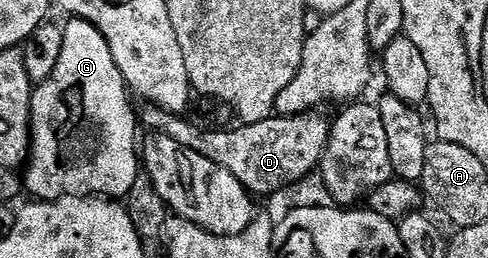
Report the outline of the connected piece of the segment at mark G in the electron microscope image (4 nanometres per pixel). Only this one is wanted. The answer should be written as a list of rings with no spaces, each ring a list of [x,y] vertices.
[[[70,17],[68,21],[69,23],[64,23],[63,26],[63,53],[59,56],[59,64],[55,64],[55,72],[51,72],[49,79],[46,82],[40,83],[33,92],[33,103],[31,104],[33,136],[31,139],[29,161],[23,170],[23,186],[28,193],[29,190],[33,193],[30,195],[34,199],[43,202],[58,202],[60,198],[92,198],[94,196],[121,200],[131,192],[131,188],[135,184],[139,173],[139,138],[137,142],[139,123],[135,113],[135,106],[129,103],[131,91],[126,86],[125,78],[115,64],[115,56],[111,54],[111,48],[107,44],[103,32],[99,32],[99,28],[95,28],[95,24],[91,24],[82,18]]]

